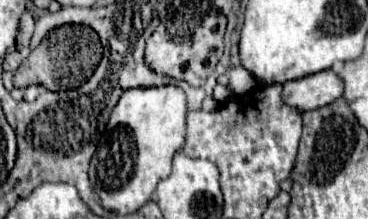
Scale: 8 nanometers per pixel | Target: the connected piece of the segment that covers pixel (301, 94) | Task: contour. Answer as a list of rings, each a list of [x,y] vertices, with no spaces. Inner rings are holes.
[[[322,70],[298,80],[288,80],[284,84],[284,102],[300,108],[302,112],[312,108],[322,108],[332,100],[340,98],[344,92],[342,78],[334,70]]]

